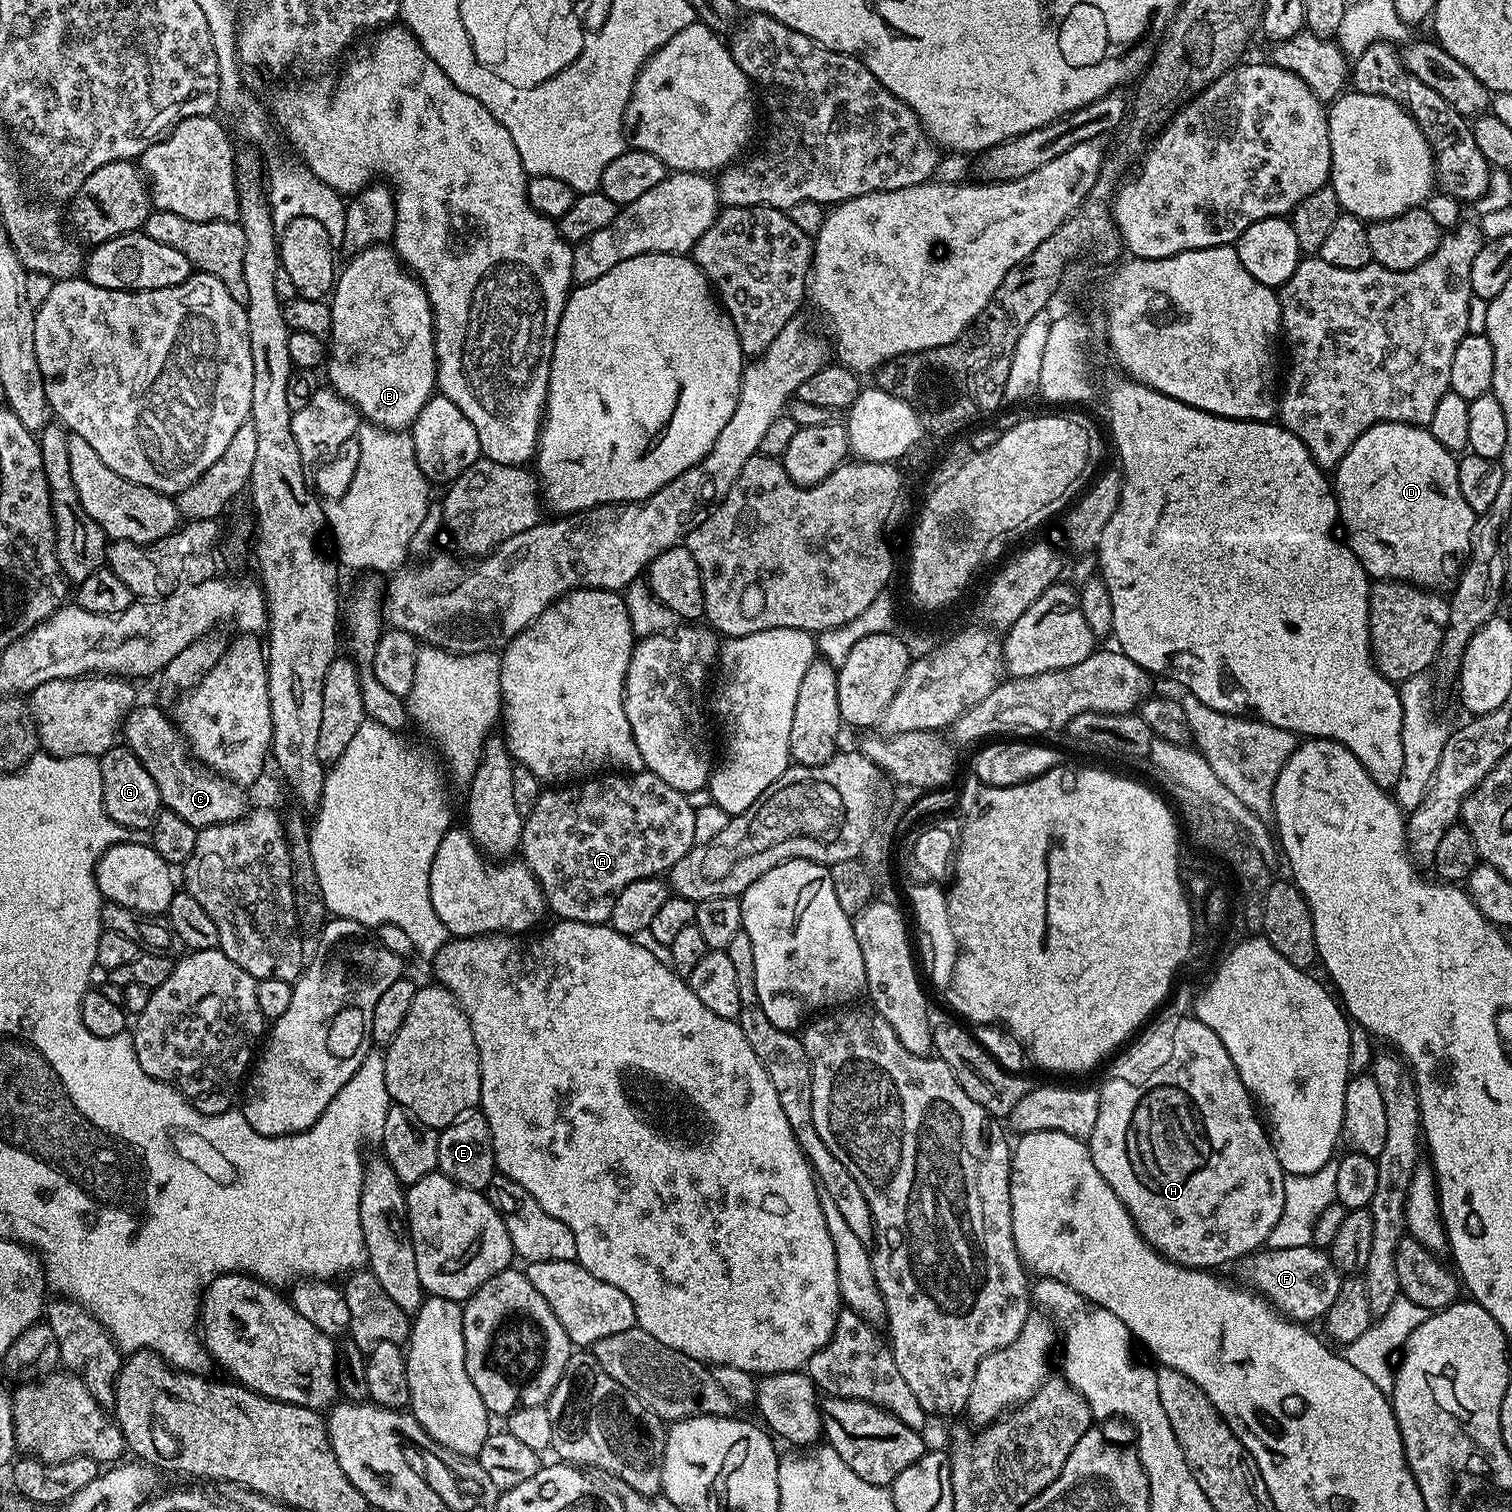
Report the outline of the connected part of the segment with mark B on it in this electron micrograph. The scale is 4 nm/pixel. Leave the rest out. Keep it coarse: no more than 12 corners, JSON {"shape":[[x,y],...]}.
{"shape":[[395,247],[339,269],[327,383],[411,429],[437,391],[432,303]]}

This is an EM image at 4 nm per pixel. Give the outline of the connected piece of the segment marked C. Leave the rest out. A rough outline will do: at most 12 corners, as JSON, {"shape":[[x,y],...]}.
{"shape":[[154,705],[122,740],[161,805],[197,830],[249,811],[245,789],[203,767]]}

